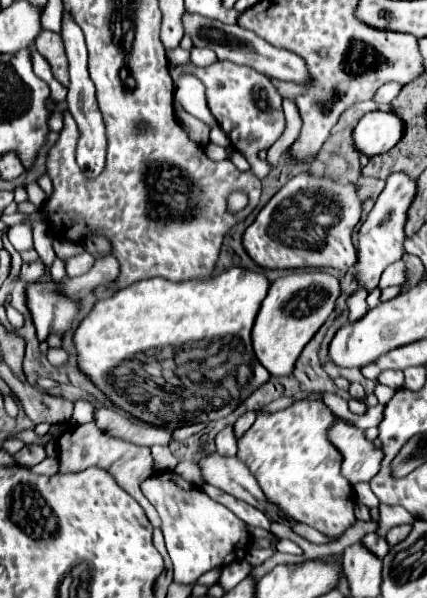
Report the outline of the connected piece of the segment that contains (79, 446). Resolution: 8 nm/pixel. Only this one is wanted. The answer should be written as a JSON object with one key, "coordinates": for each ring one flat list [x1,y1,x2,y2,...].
{"coordinates":[[94,423,78,425,78,427,72,427,70,431,64,431,58,439,58,447,60,447,60,459,58,459,60,473,82,471,86,467,102,467,118,481,118,485,130,497,134,497,140,503,140,493,134,493,134,491,140,487,144,479,150,477,150,449,148,447,140,447,124,439,110,437,108,433,102,433]]}

